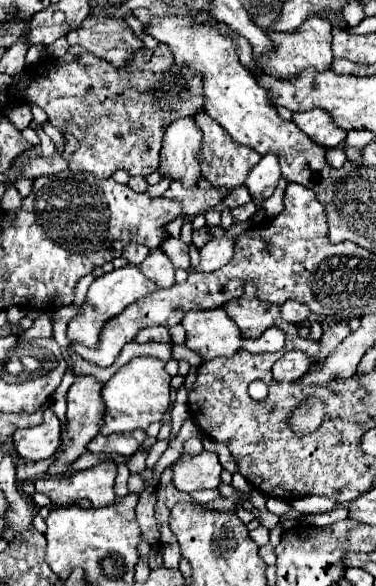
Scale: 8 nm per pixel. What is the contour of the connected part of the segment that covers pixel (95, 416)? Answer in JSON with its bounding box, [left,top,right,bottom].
[47,377,103,475]

